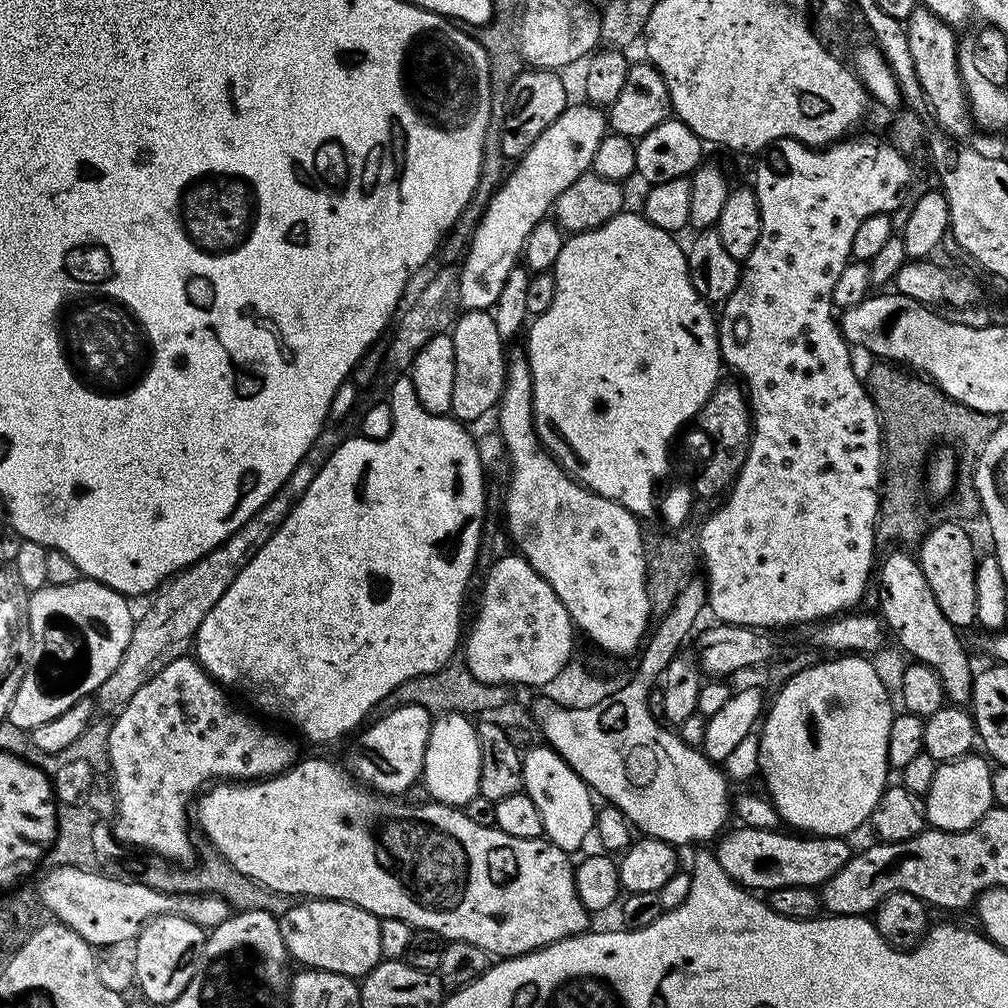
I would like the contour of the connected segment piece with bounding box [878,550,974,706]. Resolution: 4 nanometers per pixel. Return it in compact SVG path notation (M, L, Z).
M892 550L887 553L887 555L889 554L889 556L885 558L884 565L882 565L881 568L879 565L878 568L878 580L880 576L880 609L878 609L879 615L882 617L887 631L891 633L891 635L892 632L894 635L896 635L897 641L895 640L895 643L899 645L899 647L903 649L903 651L907 653L907 655L911 657L913 661L925 664L926 666L930 666L934 670L934 674L938 674L938 678L940 679L940 681L942 682L942 686L944 687L945 697L947 697L947 699L951 701L953 705L967 705L972 698L972 681L974 679L974 667L972 668L972 660L970 657L968 657L968 652L966 649L964 649L963 642L960 641L961 633L953 626L952 623L949 622L949 620L946 618L946 614L942 614L942 610L938 610L938 602L934 602L934 593L932 593L932 591L930 590L930 585L928 585L926 582L926 574L922 574L922 570L920 569L917 557L915 555L907 556L906 553L908 552L904 550L898 550L902 552L894 551L896 550Z

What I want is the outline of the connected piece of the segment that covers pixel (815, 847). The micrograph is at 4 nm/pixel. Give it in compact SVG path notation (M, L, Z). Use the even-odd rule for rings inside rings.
M772 828L725 831L714 844L718 866L722 866L728 877L741 888L767 894L782 886L819 889L830 878L834 878L834 874L838 874L838 870L842 870L842 866L846 866L854 854L854 848L842 836L814 836L783 831L775 832Z

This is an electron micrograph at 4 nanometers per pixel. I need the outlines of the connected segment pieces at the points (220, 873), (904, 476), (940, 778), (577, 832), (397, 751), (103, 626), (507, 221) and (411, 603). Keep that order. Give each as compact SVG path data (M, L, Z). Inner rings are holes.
M199 830L191 831L193 851L196 853L197 866L167 866L157 864L154 868L146 869L141 876L138 876L139 883L156 889L160 893L172 895L191 895L193 892L207 892L223 897L235 911L266 910L275 916L288 913L298 902L294 895L283 895L280 892L270 891L268 887L262 887L257 880L247 878L240 871L235 870L226 862L225 858L217 850L204 832Z
M874 360L864 373L865 387L879 411L881 424L881 440L884 443L884 462L882 465L882 485L880 508L875 527L875 544L877 549L884 550L892 543L900 542L902 546L911 548L919 545L928 526L926 518L928 510L920 496L923 491L924 467L926 454L938 436L948 436L952 440L970 444L973 448L980 447L989 440L990 434L1000 422L999 417L974 411L964 404L951 399L945 392L937 388L931 381L913 376L910 378L898 371L891 361Z
M976 755L959 756L957 760L937 763L934 782L930 782L924 802L931 827L940 828L943 832L961 832L977 824L994 806L990 790L993 765L983 755Z
M539 747L523 753L523 791L527 792L534 806L538 806L538 814L542 814L544 836L563 852L572 854L575 848L583 846L587 836L593 835L597 813L597 809L592 808L594 796L586 781L553 748Z
M416 704L393 707L385 712L381 720L374 721L373 719L359 733L361 736L358 776L365 785L371 786L375 791L396 798L403 794L411 784L421 779L426 742L430 738L434 716Z
M87 578L66 586L48 584L27 599L28 632L40 647L44 669L37 684L25 682L18 686L14 702L10 702L7 723L31 730L58 718L79 700L91 697L114 674L122 654L126 654L126 646L130 646L134 612L132 616L129 597Z
M583 102L580 105L568 105L542 134L526 150L526 154L515 161L516 169L509 171L505 175L501 185L490 198L486 210L482 214L480 224L474 230L472 243L468 246L468 251L462 257L462 263L458 268L458 279L455 281L455 295L460 295L463 307L468 310L488 310L494 302L498 302L498 294L502 290L502 285L506 283L506 278L510 270L518 266L524 251L526 238L530 238L530 230L538 226L540 220L545 219L553 211L558 194L570 186L583 172L591 169L594 162L594 153L598 151L598 142L609 131L605 113L597 105Z
M397 375L390 395L394 426L388 437L385 440L368 440L356 434L353 435L353 440L341 439L339 446L331 452L328 459L317 467L314 482L310 482L310 486L294 505L292 513L282 522L280 529L261 548L251 553L238 578L230 582L226 594L218 598L214 610L206 614L194 641L195 659L225 689L237 688L242 695L249 696L262 711L289 720L306 739L317 740L320 744L327 740L336 740L347 732L355 733L369 719L368 711L375 704L383 705L387 696L408 679L430 675L443 668L457 655L462 644L460 611L464 608L464 591L467 590L468 583L472 580L472 571L476 568L480 535L484 532L486 471L479 461L473 434L471 436L464 429L467 427L451 415L439 416L425 410L422 402L418 402L411 375Z

